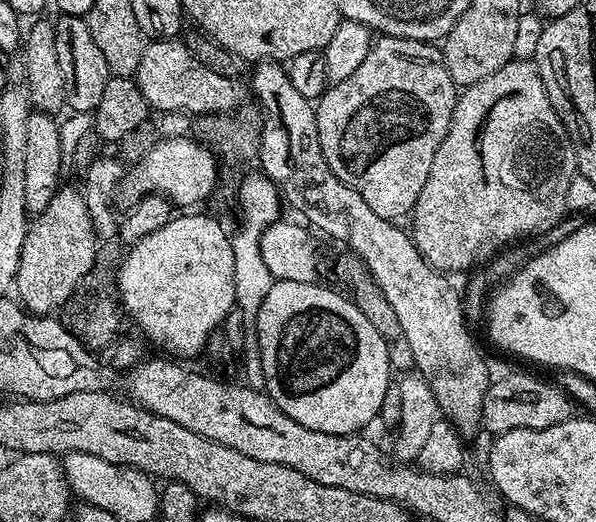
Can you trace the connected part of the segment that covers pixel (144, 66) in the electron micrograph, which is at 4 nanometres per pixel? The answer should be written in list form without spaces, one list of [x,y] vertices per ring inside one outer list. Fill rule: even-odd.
[[[151,40],[144,47],[133,79],[148,105],[159,112],[191,112],[192,117],[230,113],[235,100],[230,82],[205,61],[198,60],[181,41]]]

